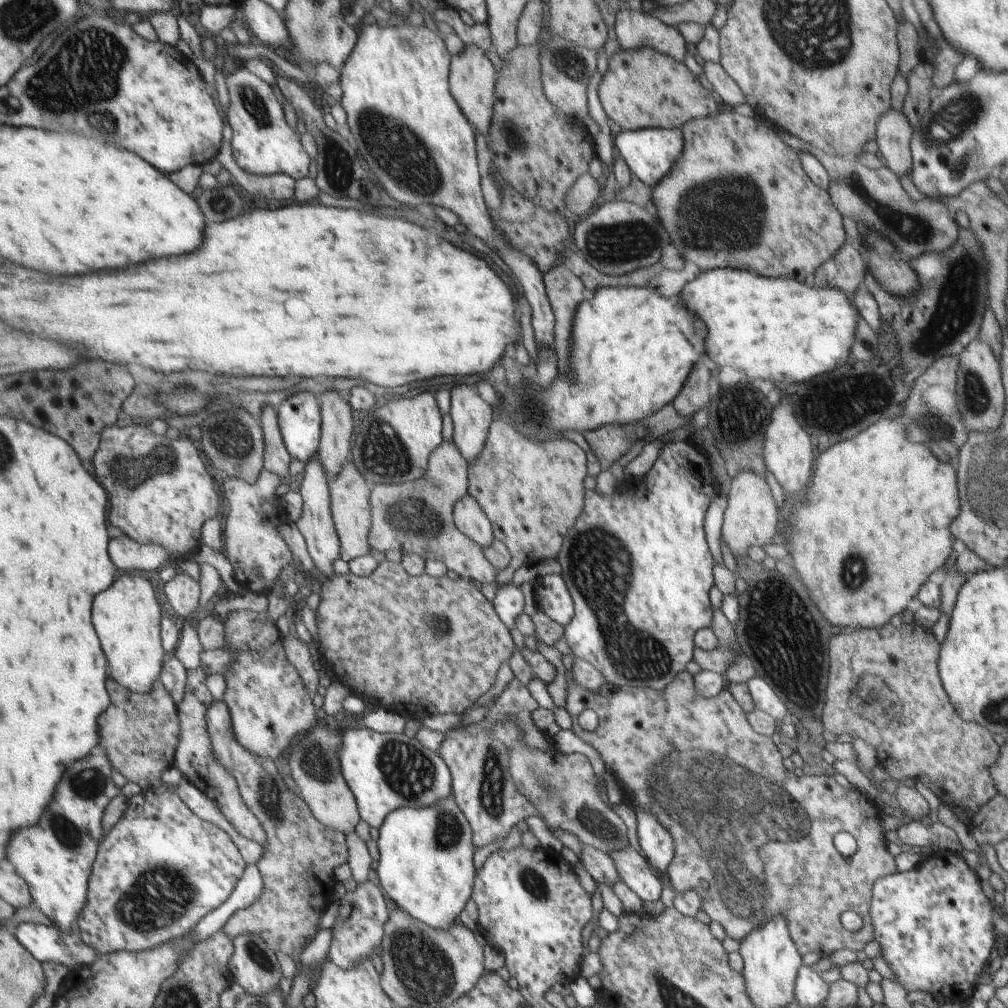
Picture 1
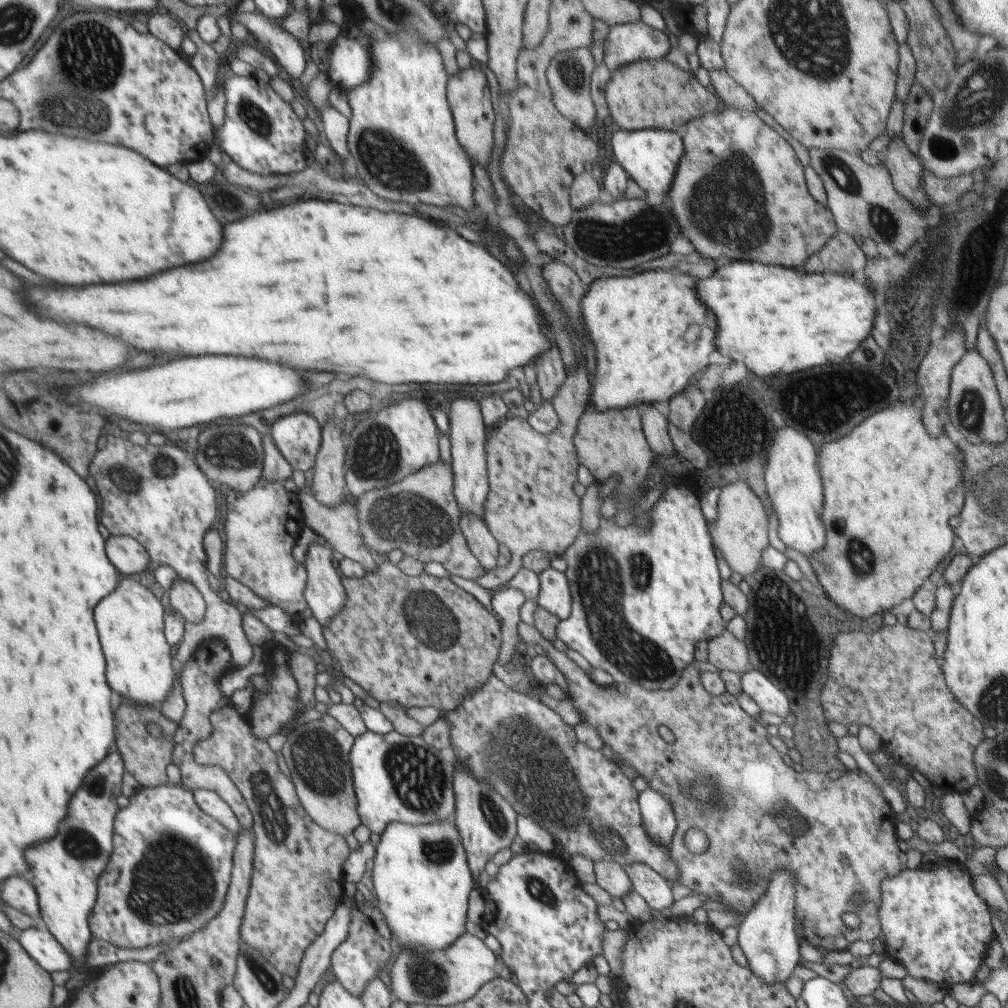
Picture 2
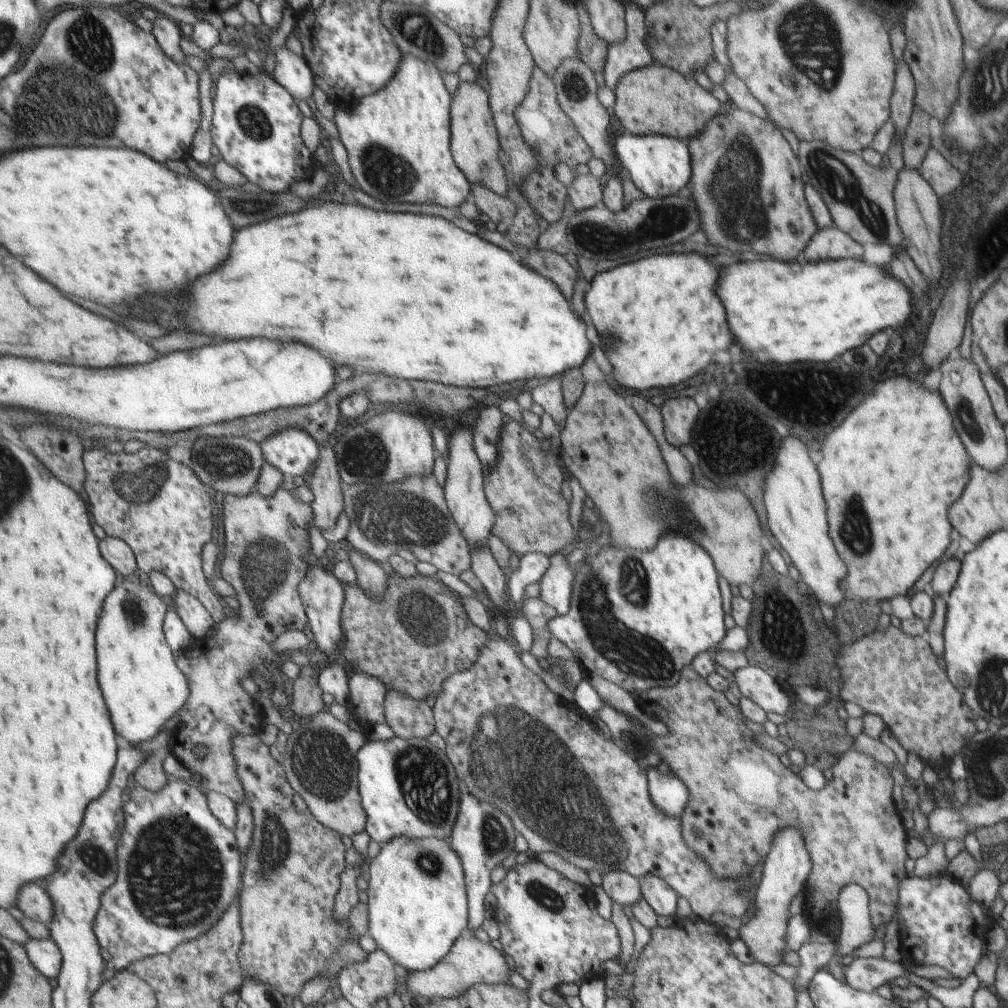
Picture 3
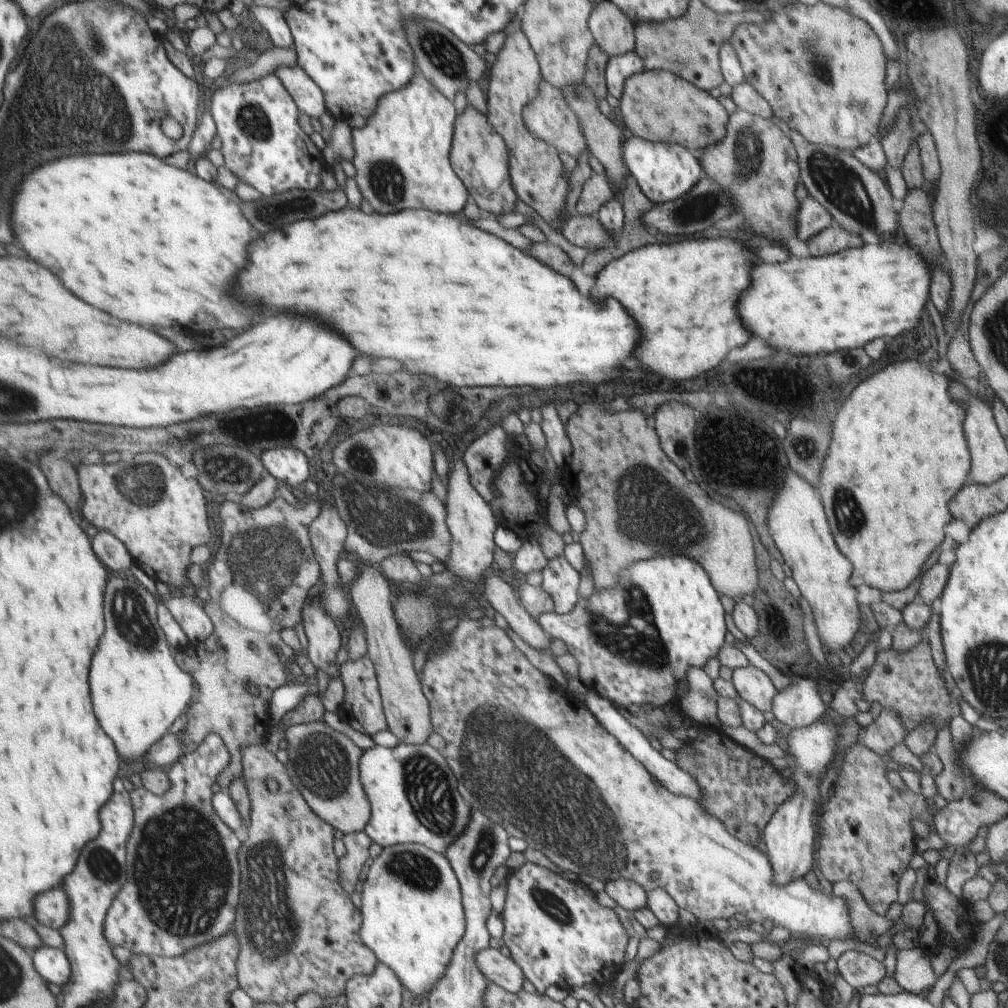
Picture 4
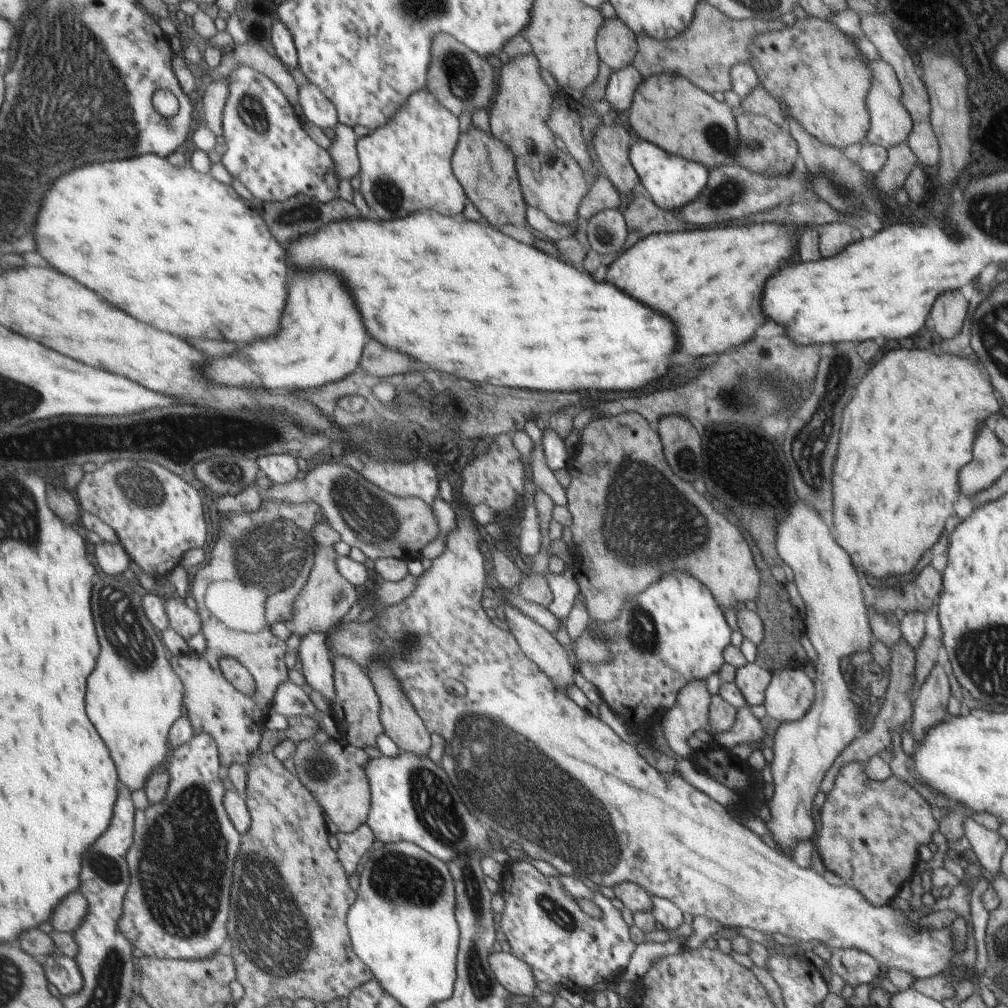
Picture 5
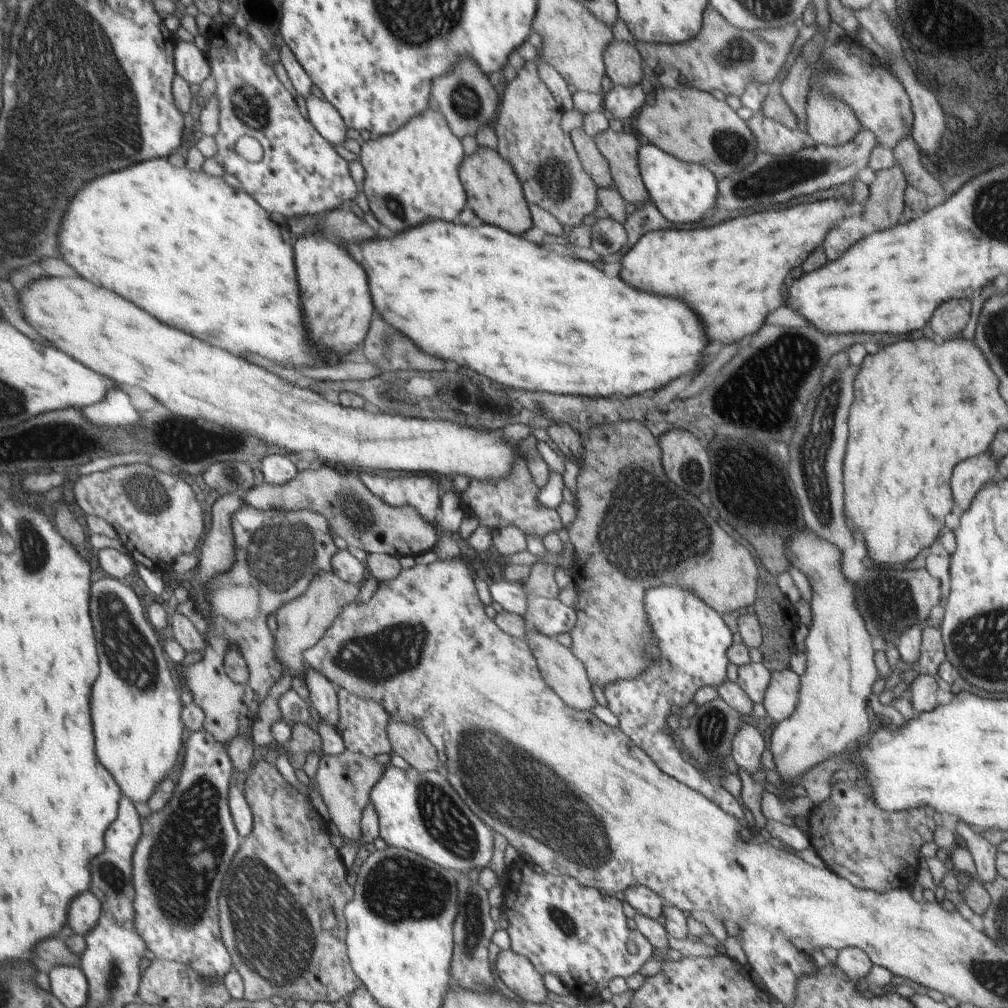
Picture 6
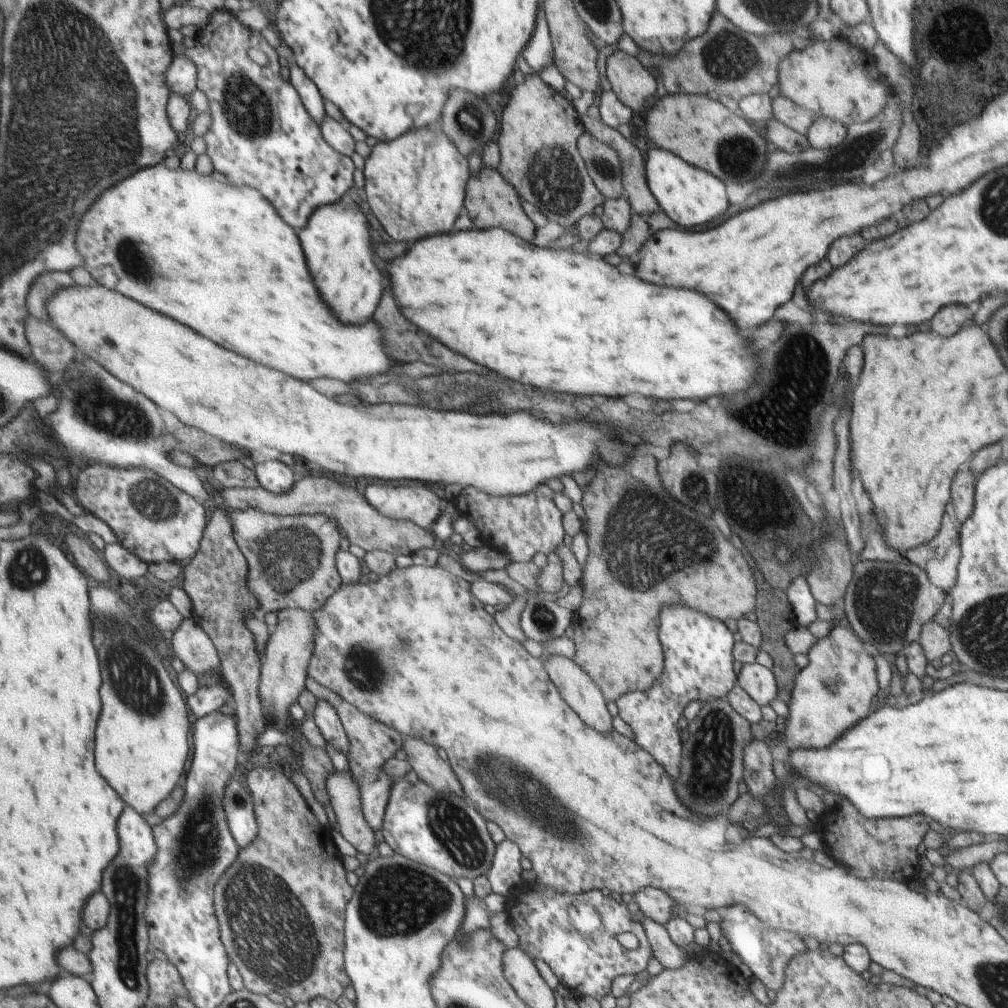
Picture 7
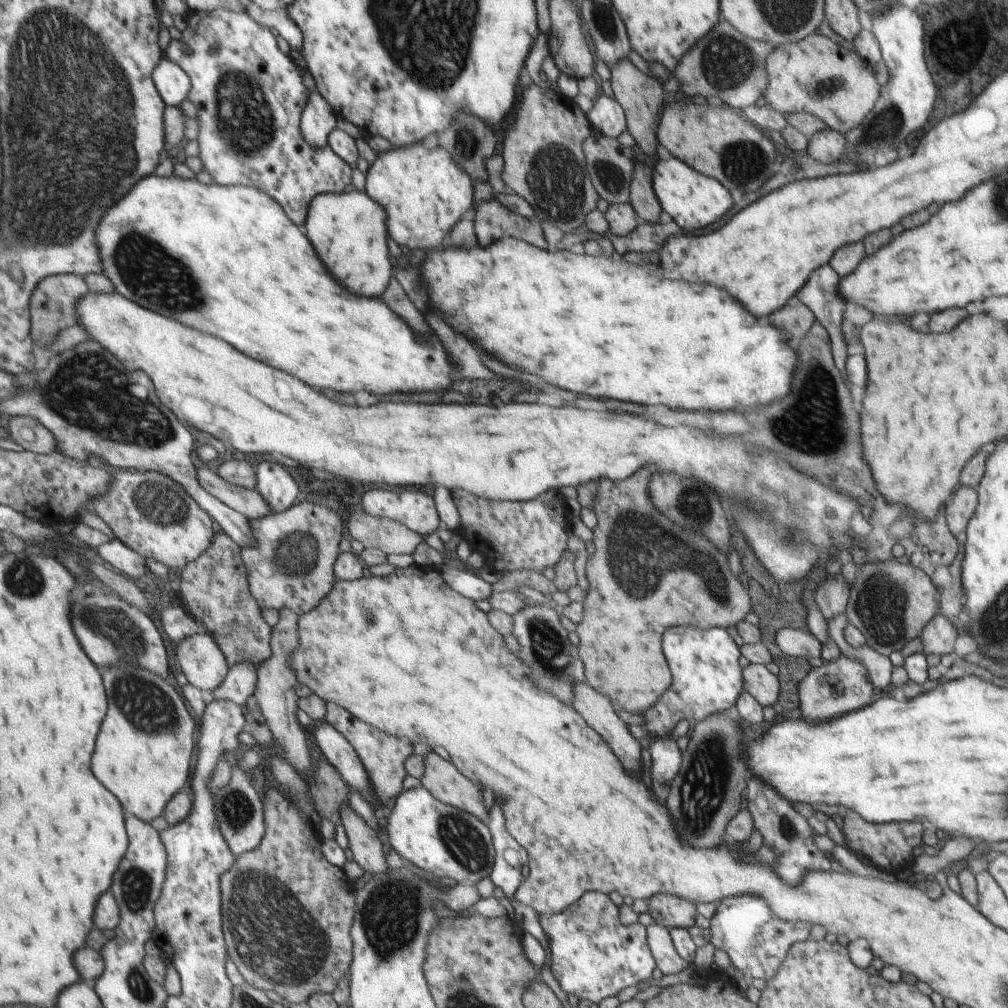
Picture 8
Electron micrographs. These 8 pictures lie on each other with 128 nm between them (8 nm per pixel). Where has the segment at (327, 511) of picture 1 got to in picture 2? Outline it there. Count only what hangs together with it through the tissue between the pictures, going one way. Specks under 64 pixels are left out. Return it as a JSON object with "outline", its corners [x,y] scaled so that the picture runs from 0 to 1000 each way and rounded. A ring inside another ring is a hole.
{"outline":[[[312,538],[303,551],[307,575],[304,594],[316,619],[321,621],[343,600],[345,591],[336,563],[330,560],[330,544]]]}

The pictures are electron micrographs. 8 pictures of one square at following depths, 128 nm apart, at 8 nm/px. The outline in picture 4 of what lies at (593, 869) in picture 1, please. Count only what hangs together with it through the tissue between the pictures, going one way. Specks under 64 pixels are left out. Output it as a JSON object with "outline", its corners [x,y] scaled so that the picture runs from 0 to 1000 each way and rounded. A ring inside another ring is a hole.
{"outline":[[[614,870],[612,873],[598,874],[598,876],[602,889],[623,906],[641,899],[642,884],[630,874]]]}

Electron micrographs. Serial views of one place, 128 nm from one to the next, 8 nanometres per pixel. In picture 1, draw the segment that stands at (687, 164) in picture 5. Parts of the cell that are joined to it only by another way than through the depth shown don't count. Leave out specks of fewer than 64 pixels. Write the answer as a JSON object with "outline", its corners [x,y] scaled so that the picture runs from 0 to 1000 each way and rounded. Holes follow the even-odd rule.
{"outline":[[[653,126],[615,130],[608,137],[608,145],[614,151],[622,167],[640,185],[647,187],[664,173],[679,150],[677,128],[656,128]]]}

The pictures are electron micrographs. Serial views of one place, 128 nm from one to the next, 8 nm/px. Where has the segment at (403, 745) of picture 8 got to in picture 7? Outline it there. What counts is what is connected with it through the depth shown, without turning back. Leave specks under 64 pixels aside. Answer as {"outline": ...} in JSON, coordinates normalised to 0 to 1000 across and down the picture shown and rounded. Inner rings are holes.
{"outline":[[[306,672],[304,684],[315,694],[324,694],[336,706],[336,712],[338,712],[348,736],[348,746],[346,746],[345,752],[350,766],[350,774],[352,774],[354,784],[357,786],[357,801],[360,803],[360,810],[362,814],[365,815],[366,821],[370,824],[379,821],[382,802],[386,796],[386,784],[388,784],[393,773],[384,770],[378,762],[400,740],[399,730],[393,724],[384,722],[382,718],[371,715],[370,711],[364,710],[361,706],[356,706],[350,698],[346,698],[334,687],[328,687],[326,683],[322,683],[312,673]]]}

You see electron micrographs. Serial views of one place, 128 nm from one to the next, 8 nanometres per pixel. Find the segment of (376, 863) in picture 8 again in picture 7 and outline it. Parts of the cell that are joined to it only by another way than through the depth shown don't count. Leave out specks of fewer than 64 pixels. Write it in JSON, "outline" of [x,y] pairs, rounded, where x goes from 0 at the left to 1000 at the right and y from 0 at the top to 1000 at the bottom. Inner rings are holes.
{"outline":[[[330,766],[324,772],[327,796],[333,809],[336,825],[354,846],[372,847],[372,827],[360,810],[357,786],[350,766]]]}

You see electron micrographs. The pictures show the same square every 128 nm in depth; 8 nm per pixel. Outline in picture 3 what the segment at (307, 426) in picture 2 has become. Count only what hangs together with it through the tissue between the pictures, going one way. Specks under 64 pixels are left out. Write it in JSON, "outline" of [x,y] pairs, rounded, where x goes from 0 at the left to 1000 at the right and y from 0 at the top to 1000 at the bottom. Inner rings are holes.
{"outline":[[[285,424],[260,439],[262,453],[285,472],[303,472],[314,460],[317,440],[313,431],[302,425]]]}

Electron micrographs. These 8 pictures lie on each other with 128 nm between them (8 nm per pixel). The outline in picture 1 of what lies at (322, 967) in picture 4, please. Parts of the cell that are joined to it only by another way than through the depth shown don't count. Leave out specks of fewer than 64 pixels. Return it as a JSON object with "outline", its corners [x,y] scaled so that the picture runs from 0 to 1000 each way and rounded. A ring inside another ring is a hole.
{"outline":[[[213,695],[205,708],[205,715],[215,758],[233,770],[241,794],[257,812],[265,827],[263,847],[256,858],[261,871],[261,887],[253,897],[237,903],[221,921],[221,925],[232,933],[245,927],[257,927],[273,946],[283,944],[296,959],[307,938],[305,932],[312,933],[318,924],[316,909],[321,906],[318,901],[324,901],[322,883],[331,883],[332,879],[330,863],[346,856],[344,829],[324,821],[311,810],[297,785],[285,782],[273,754],[247,746],[235,734],[225,696]]]}

